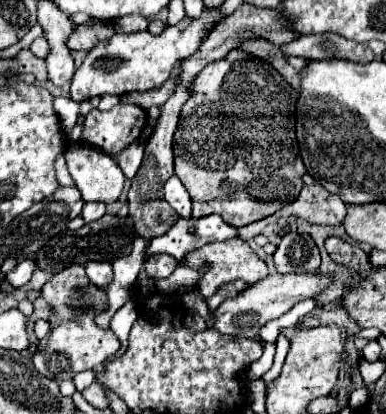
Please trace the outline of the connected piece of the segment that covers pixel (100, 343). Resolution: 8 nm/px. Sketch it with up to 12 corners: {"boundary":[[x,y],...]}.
{"boundary":[[84,265],[52,275],[50,331],[32,363],[54,381],[120,349],[94,321],[108,305]]}

